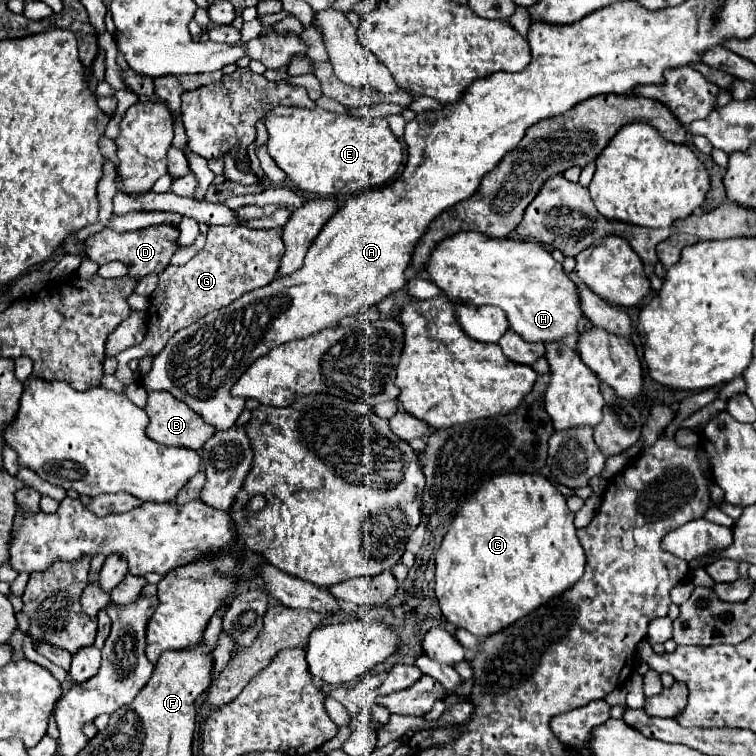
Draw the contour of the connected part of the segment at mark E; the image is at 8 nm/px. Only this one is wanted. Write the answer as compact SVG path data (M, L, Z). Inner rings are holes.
M277 106L265 116L269 140L267 150L277 166L295 182L299 190L321 194L321 196L353 196L373 186L387 184L399 170L403 160L403 146L393 136L385 118L355 118L323 108L295 108L295 106Z

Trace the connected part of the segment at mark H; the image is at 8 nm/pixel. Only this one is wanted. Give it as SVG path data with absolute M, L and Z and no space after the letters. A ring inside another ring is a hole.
M461 232L437 244L427 272L453 300L469 306L489 304L501 308L507 314L511 330L527 342L561 342L567 336L579 334L577 324L585 322L579 288L543 244Z

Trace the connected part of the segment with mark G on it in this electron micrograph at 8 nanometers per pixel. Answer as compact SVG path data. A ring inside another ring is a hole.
M211 226L207 232L205 248L183 266L167 266L159 274L159 284L149 298L149 330L141 344L131 346L117 354L115 378L121 384L133 384L135 376L129 368L129 360L143 358L145 354L159 354L169 336L187 328L205 314L219 310L245 292L267 286L279 272L285 244L279 230L251 230L245 226Z

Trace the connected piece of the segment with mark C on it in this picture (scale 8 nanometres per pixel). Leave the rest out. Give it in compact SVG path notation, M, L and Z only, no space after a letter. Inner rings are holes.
M501 474L487 480L461 506L435 554L435 564L435 594L445 620L485 640L567 592L583 576L585 552L575 534L573 512L547 478L539 474Z

